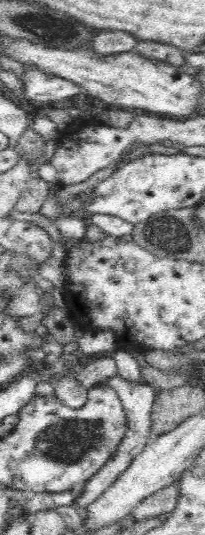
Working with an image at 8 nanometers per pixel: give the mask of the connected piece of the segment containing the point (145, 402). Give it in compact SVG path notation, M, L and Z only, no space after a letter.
M118 374L107 378L105 384L111 386L116 390L119 398L122 400L122 405L125 409L127 417L127 430L117 452L112 456L111 460L107 461L103 468L100 468L86 483L80 486L81 494L77 496L74 504L77 506L85 507L90 505L94 500L97 500L105 490L107 490L114 482L115 479L124 471L128 466L131 466L133 459L143 452L147 443L153 438L151 412L153 410L154 400L156 399L157 392L144 382L129 382L123 380Z

